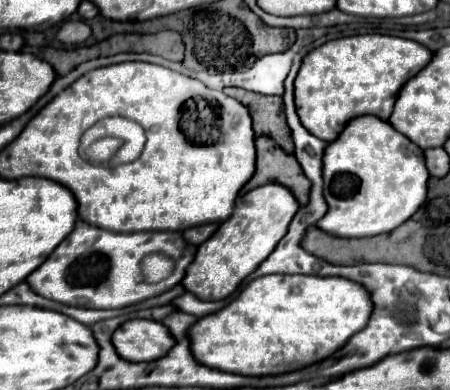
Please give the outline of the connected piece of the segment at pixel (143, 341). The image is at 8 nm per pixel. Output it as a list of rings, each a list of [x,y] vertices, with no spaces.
[[[132,319],[112,335],[116,353],[128,361],[156,361],[174,345],[174,337],[160,321]]]

